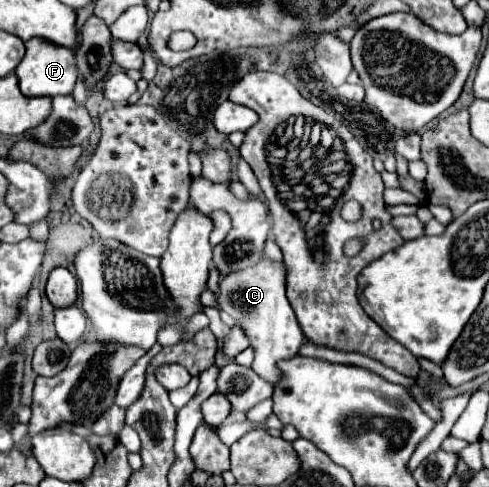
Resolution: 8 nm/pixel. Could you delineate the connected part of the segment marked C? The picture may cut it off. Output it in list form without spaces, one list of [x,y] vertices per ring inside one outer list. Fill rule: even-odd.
[[[263,256],[257,264],[245,270],[231,272],[225,276],[225,280],[221,278],[217,294],[219,310],[235,318],[235,324],[245,332],[245,336],[249,338],[249,346],[255,350],[255,360],[251,364],[253,372],[257,372],[273,386],[277,386],[283,378],[277,362],[295,358],[303,344],[303,332],[285,296],[285,274],[287,272],[283,262],[271,262]]]

